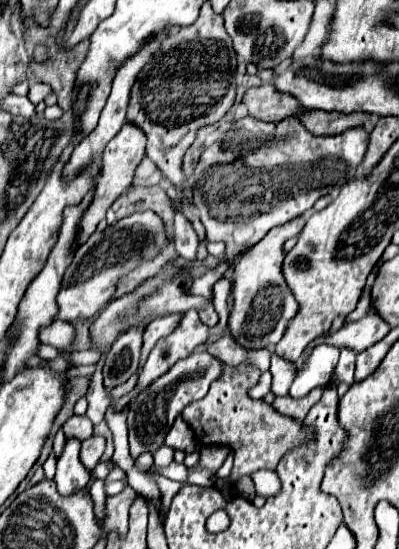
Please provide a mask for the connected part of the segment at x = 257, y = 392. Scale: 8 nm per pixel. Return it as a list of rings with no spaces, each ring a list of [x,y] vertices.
[[[262,372],[262,376],[260,376],[258,384],[256,384],[254,388],[250,388],[250,390],[248,390],[248,394],[250,394],[252,398],[264,398],[264,396],[270,392],[270,382],[272,382],[270,372]]]

